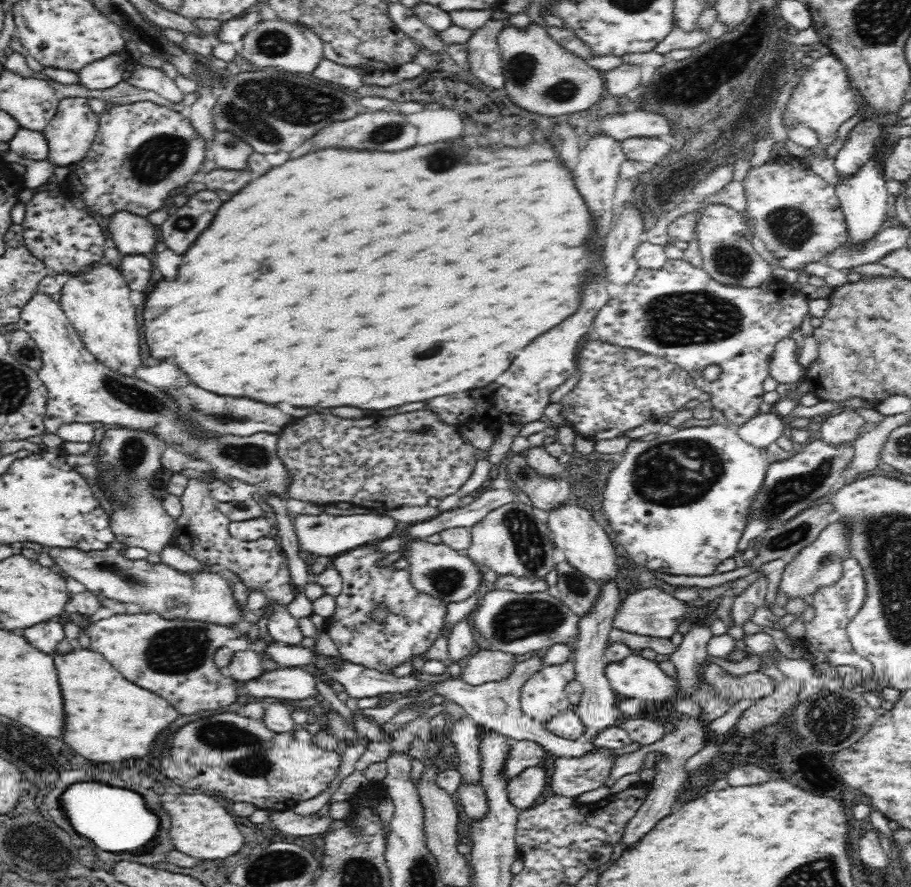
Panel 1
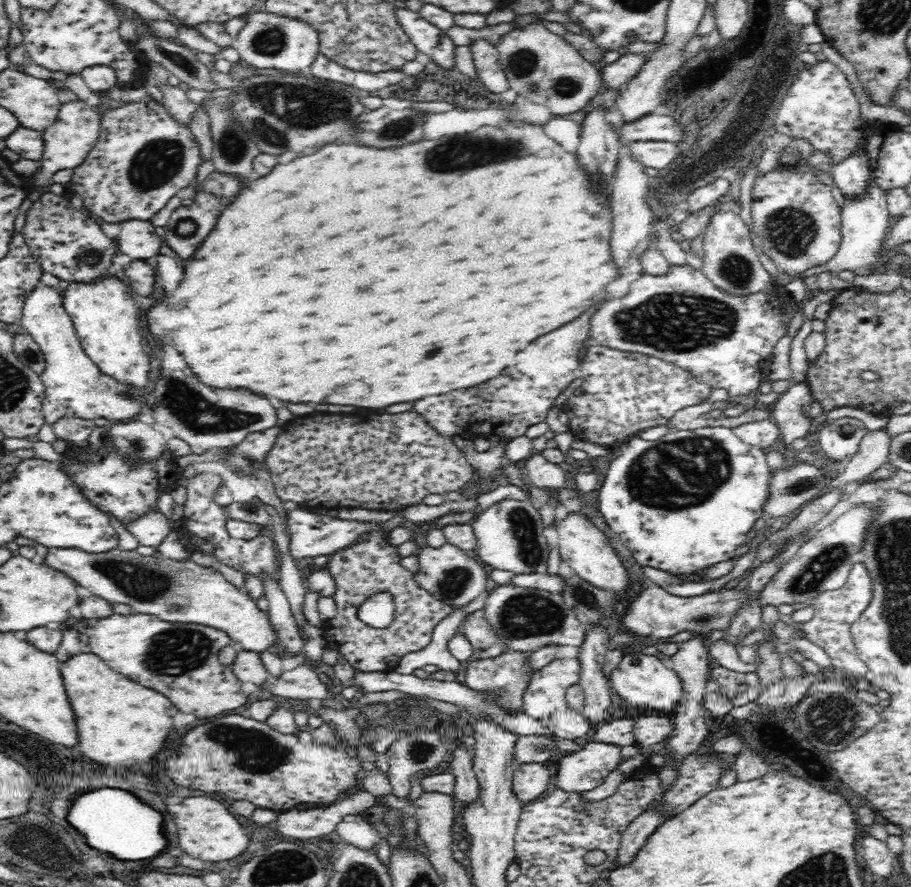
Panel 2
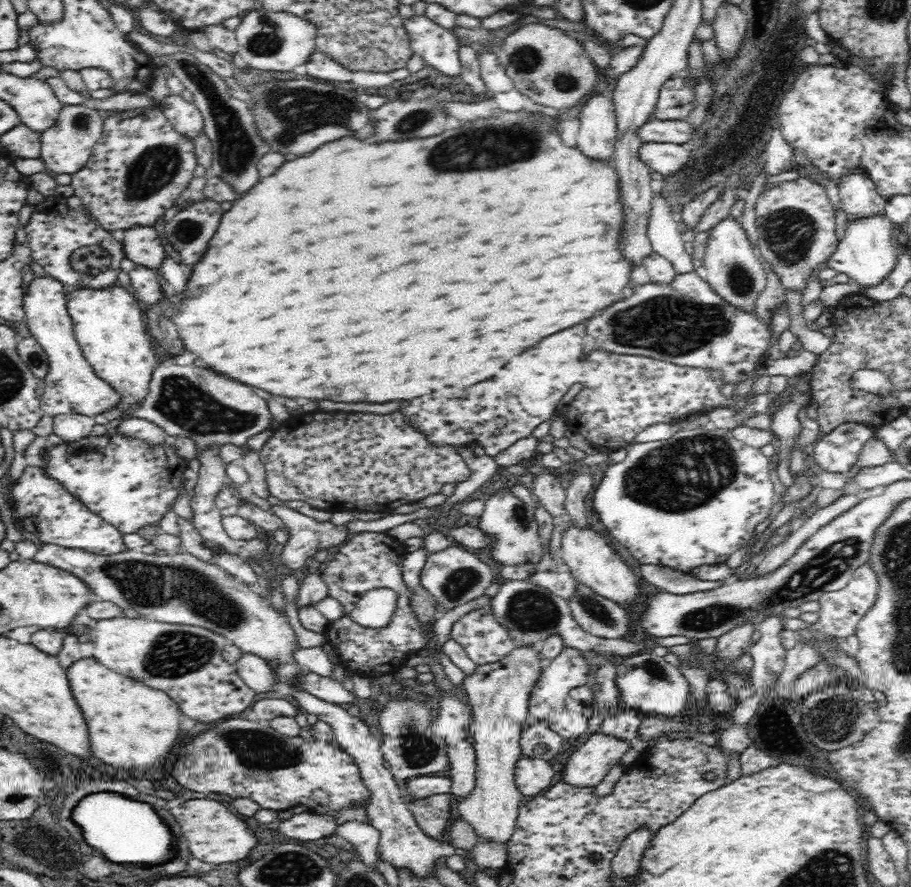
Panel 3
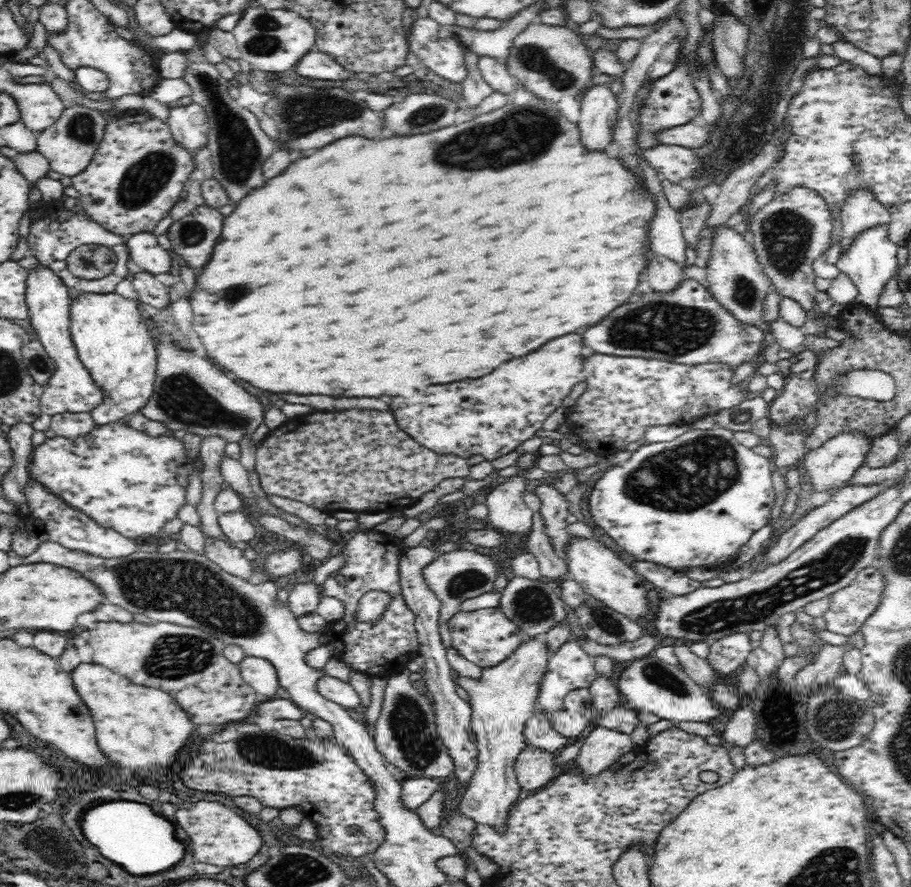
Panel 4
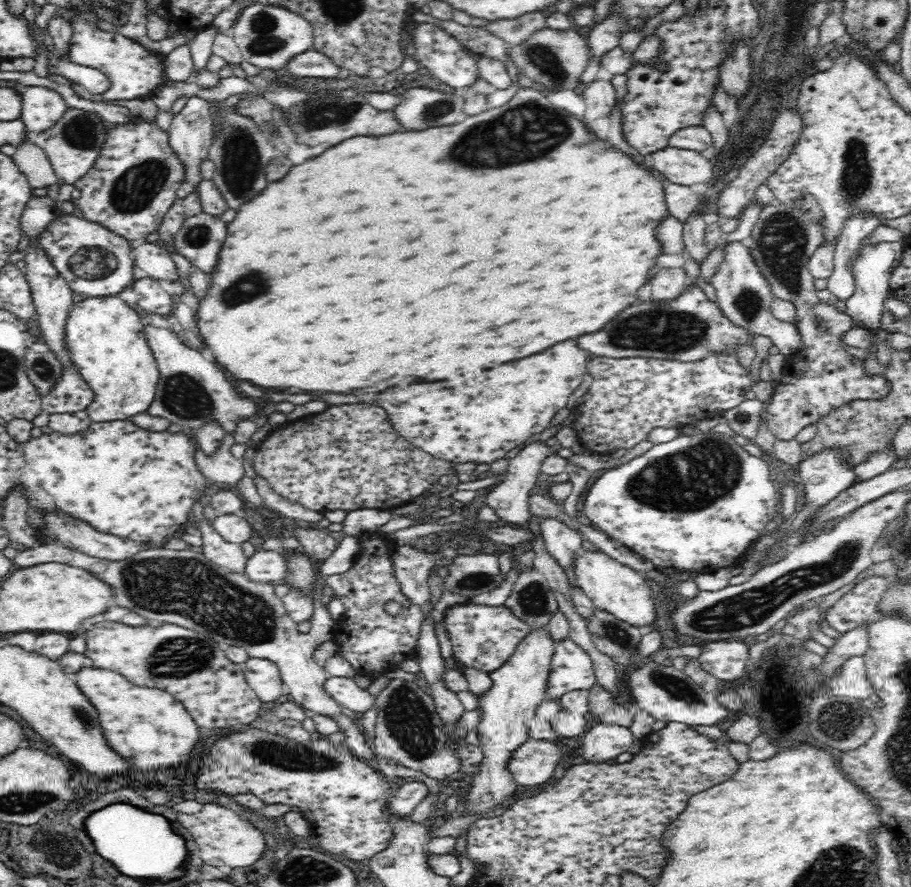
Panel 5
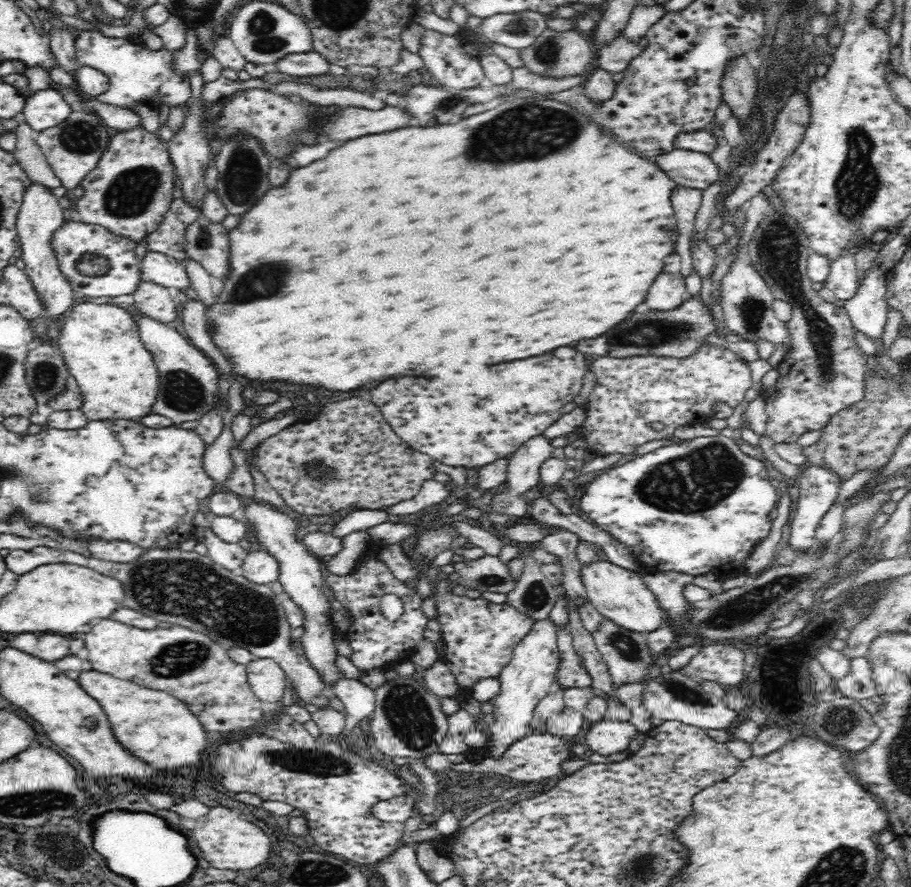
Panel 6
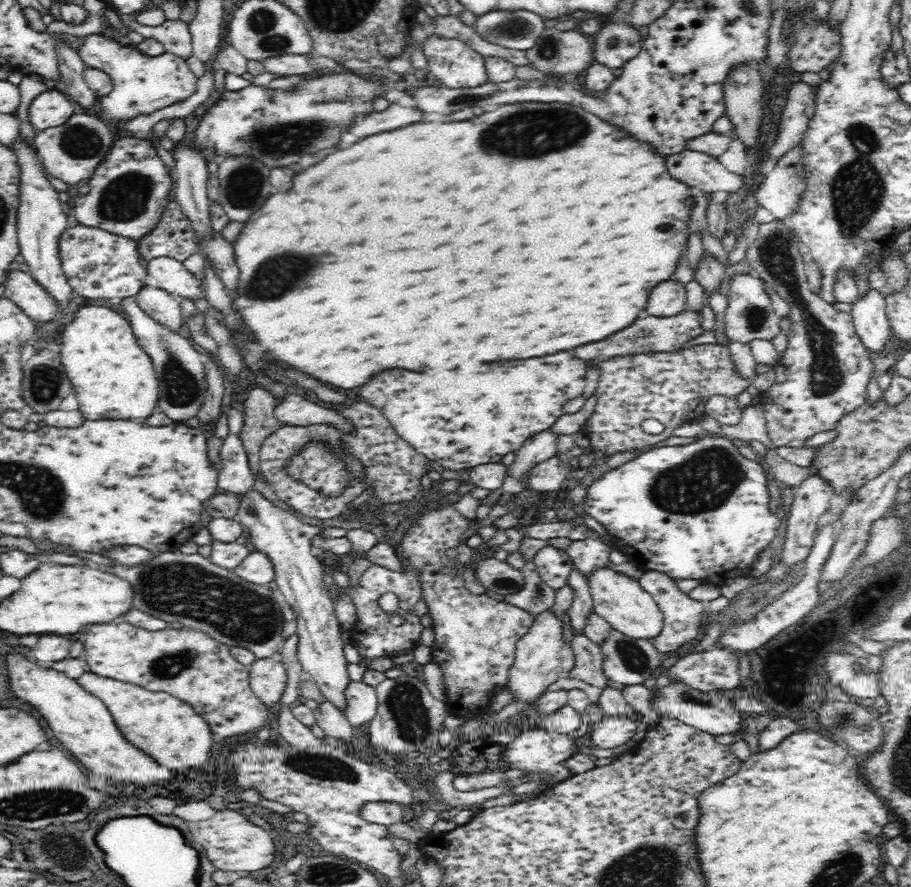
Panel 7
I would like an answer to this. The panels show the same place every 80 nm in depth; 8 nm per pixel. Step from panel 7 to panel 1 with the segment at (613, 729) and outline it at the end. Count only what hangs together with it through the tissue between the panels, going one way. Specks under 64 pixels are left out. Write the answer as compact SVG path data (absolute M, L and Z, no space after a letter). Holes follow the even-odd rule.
M602 749L582 758L556 757L550 790L554 795L576 799L584 792L604 787L617 752Z

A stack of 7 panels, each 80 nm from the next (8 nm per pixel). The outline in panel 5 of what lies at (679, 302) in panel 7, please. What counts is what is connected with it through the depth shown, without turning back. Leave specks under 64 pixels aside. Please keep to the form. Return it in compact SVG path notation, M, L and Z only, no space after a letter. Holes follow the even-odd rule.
M662 268L650 278L652 300L665 304L676 299L691 284L683 268Z

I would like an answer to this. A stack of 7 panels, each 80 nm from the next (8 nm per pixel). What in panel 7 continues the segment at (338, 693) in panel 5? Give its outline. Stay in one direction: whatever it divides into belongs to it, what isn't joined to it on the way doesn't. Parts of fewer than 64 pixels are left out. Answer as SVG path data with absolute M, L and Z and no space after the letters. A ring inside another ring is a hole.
M350 681L344 690L344 699L346 699L346 710L343 712L353 727L374 718L378 706L374 687L363 681Z

